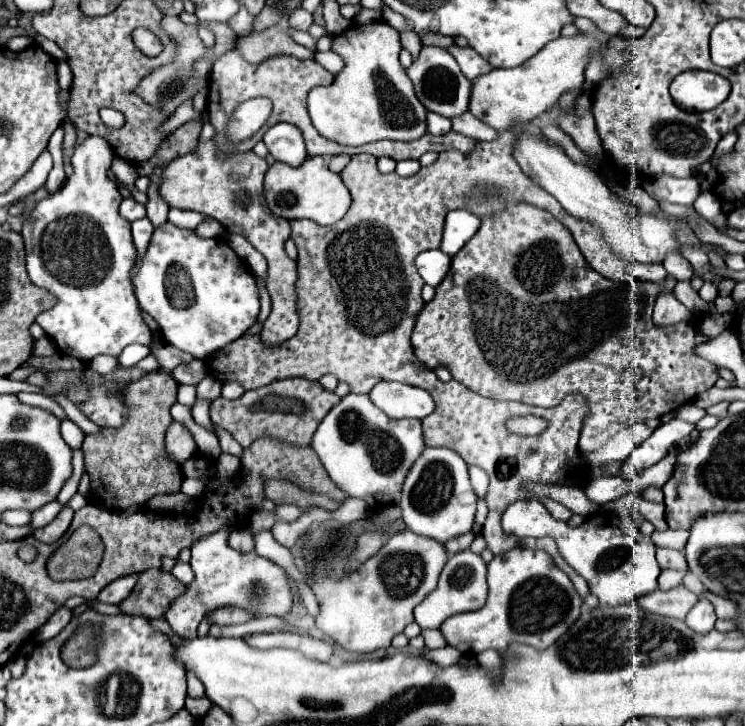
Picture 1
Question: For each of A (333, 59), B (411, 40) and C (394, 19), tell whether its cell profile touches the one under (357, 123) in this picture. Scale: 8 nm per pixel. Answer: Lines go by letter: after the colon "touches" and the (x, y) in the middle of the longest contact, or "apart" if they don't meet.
A: touches (342, 58)
B: touches (400, 40)
C: touches (390, 25)

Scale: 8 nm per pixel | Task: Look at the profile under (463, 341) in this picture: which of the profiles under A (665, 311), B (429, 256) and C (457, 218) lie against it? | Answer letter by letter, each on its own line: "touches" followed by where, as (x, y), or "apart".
A: touches (664, 326)
B: touches (446, 274)
C: touches (470, 239)

